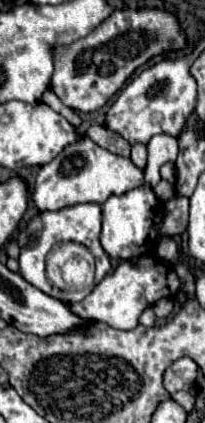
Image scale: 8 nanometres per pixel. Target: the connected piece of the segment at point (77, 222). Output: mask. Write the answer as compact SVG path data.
M84 203L84 205L74 205L74 207L68 207L68 209L60 209L56 213L38 213L32 217L32 221L26 225L26 229L20 231L18 235L18 245L20 245L20 273L22 277L32 283L34 287L38 287L40 291L60 299L60 301L80 301L90 289L84 289L84 291L76 291L72 293L72 287L66 284L66 289L56 289L50 285L50 281L46 279L46 255L52 251L52 245L56 243L62 243L62 241L76 241L80 245L86 245L94 259L96 259L96 281L102 281L102 277L110 271L110 257L104 253L100 241L98 241L98 235L100 235L100 219L102 219L102 213L100 213L100 205L94 205L94 203Z

